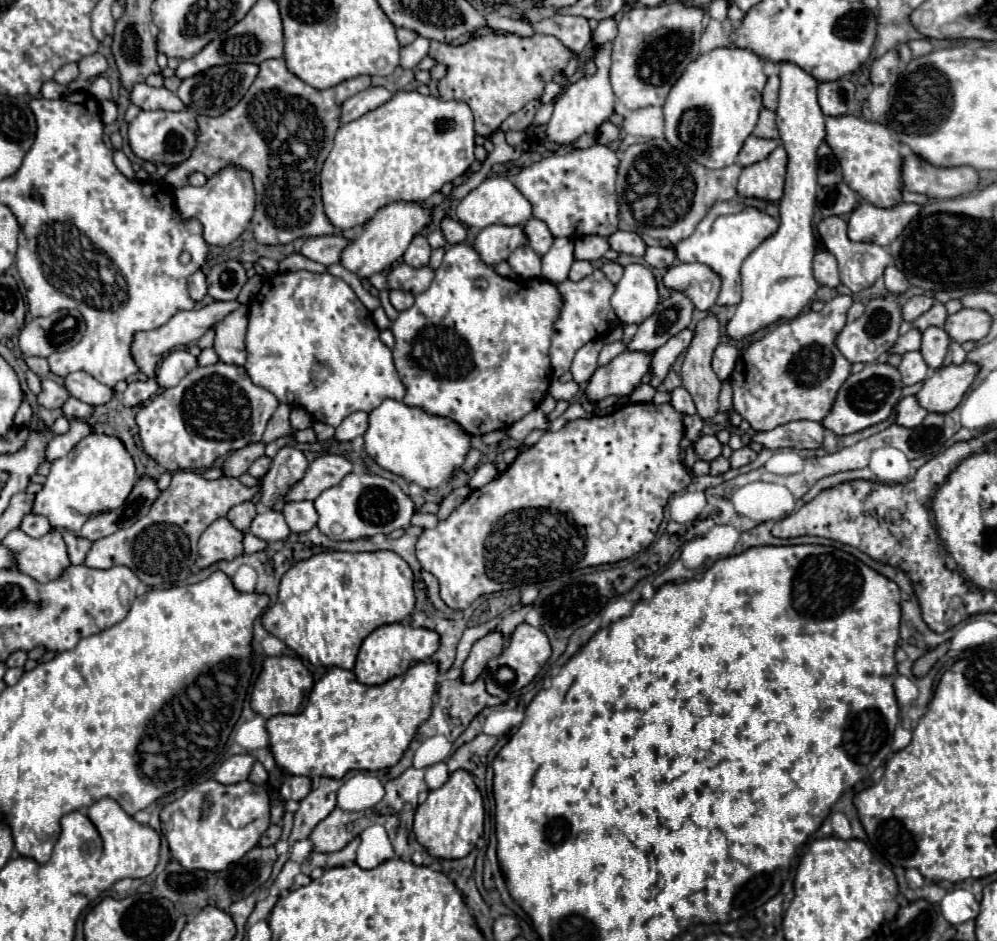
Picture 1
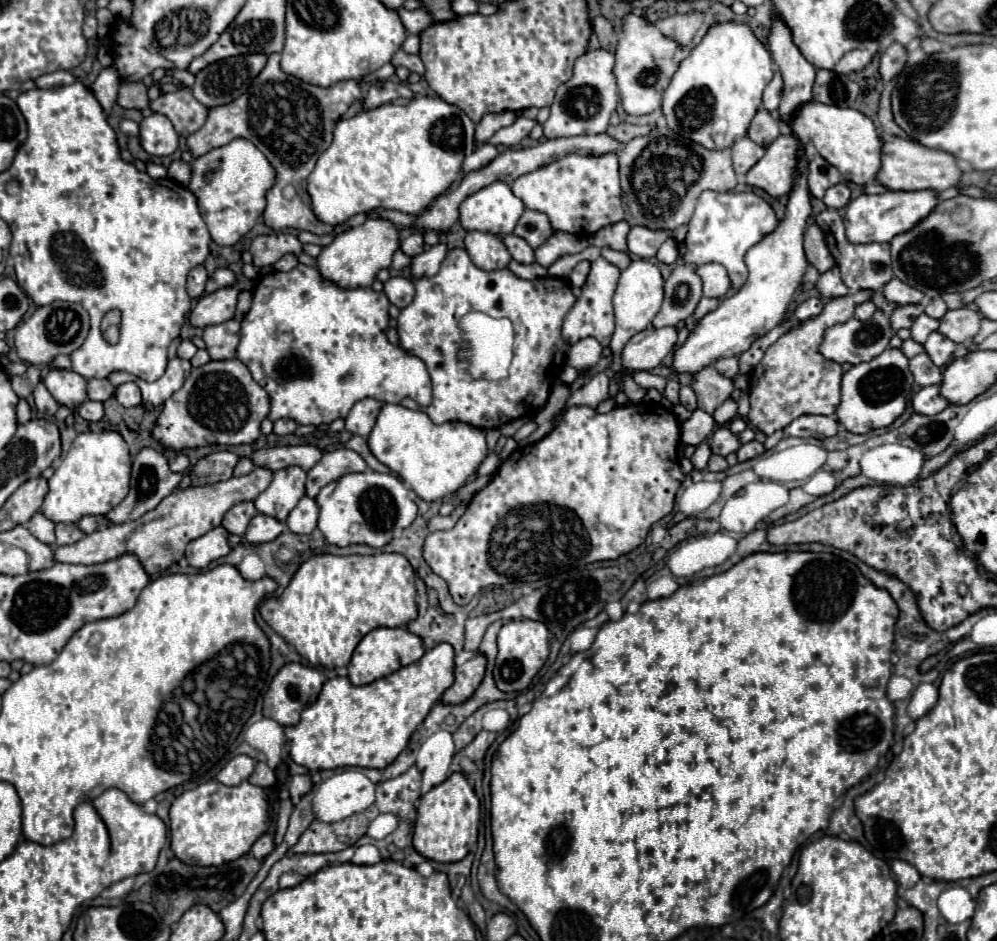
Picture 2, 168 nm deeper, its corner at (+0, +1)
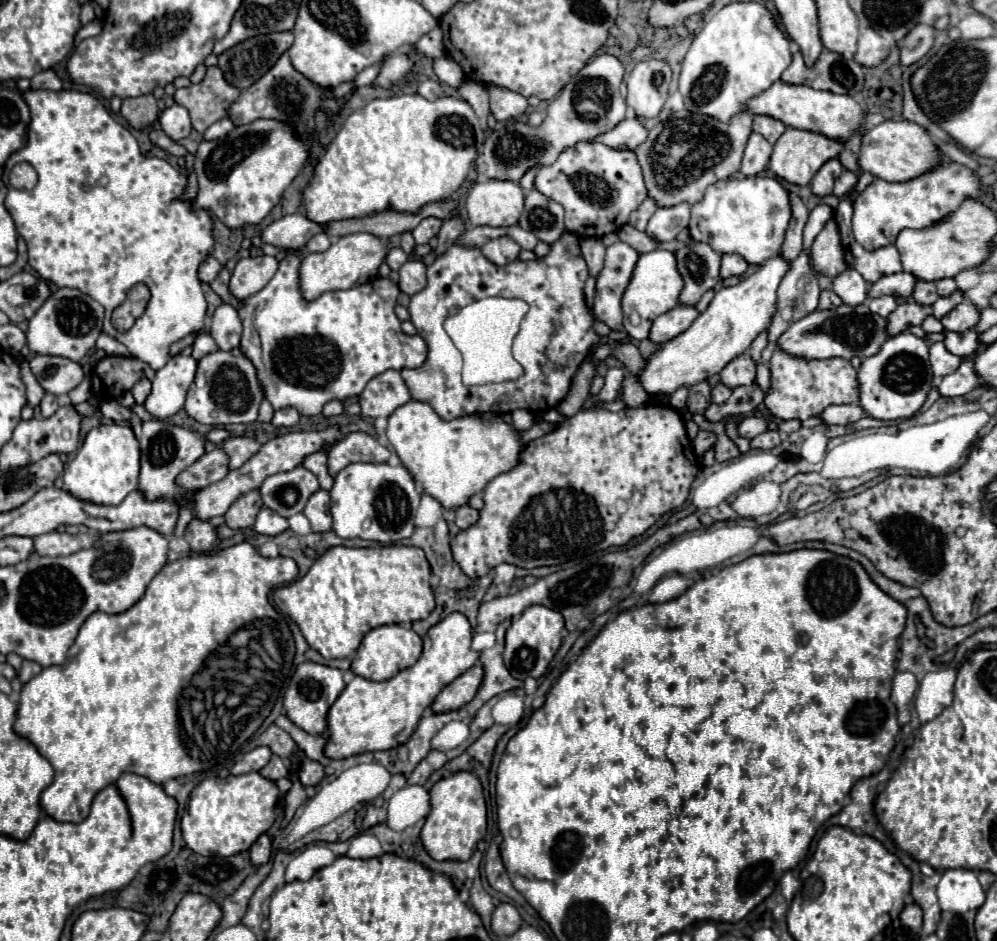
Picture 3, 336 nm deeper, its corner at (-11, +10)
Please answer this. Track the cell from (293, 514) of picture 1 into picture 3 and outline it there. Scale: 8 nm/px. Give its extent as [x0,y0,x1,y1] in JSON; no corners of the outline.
[302,490,332,532]

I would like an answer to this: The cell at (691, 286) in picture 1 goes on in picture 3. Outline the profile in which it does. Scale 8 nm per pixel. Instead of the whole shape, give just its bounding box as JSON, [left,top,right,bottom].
[720,254,748,278]

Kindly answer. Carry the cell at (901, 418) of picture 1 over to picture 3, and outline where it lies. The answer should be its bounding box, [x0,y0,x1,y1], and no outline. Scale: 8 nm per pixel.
[938,360,980,398]

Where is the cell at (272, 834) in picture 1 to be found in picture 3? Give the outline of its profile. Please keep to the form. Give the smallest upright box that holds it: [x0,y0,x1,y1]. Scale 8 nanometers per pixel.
[250,834,272,866]

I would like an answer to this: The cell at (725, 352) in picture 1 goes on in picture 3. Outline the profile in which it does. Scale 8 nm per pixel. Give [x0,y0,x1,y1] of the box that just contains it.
[720,354,756,388]

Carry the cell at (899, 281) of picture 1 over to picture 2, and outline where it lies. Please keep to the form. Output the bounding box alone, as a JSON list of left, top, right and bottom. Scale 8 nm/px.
[883,277,923,305]

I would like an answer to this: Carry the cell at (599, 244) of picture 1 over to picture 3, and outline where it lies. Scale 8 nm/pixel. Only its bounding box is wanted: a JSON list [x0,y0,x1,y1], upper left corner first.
[628,200,656,230]

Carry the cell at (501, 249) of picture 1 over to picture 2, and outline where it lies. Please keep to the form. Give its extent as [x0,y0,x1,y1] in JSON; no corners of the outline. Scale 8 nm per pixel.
[465,231,511,271]

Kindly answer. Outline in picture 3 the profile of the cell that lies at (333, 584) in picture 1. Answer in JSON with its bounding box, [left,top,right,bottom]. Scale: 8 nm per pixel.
[274,546,434,660]

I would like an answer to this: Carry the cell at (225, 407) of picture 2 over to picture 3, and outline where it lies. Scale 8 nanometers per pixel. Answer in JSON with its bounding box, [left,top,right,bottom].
[184,348,264,426]

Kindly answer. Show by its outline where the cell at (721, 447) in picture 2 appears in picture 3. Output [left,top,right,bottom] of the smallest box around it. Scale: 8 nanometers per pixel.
[738,416,766,440]

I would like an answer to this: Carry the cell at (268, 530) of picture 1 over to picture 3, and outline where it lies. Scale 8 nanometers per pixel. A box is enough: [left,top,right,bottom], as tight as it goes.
[254,508,288,536]

